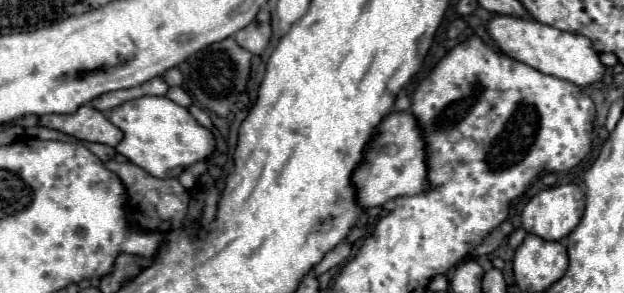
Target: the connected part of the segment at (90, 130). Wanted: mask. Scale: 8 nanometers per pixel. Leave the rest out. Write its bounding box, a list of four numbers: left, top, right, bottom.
[40,105,124,147]

